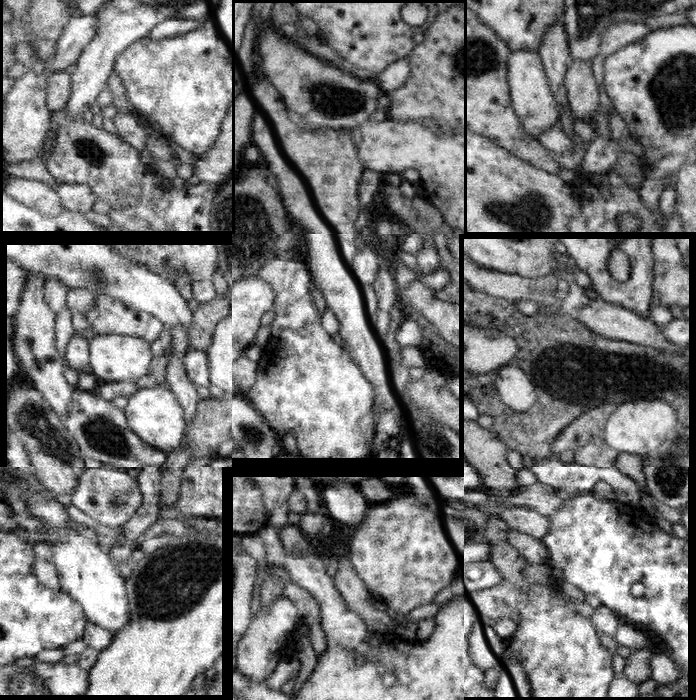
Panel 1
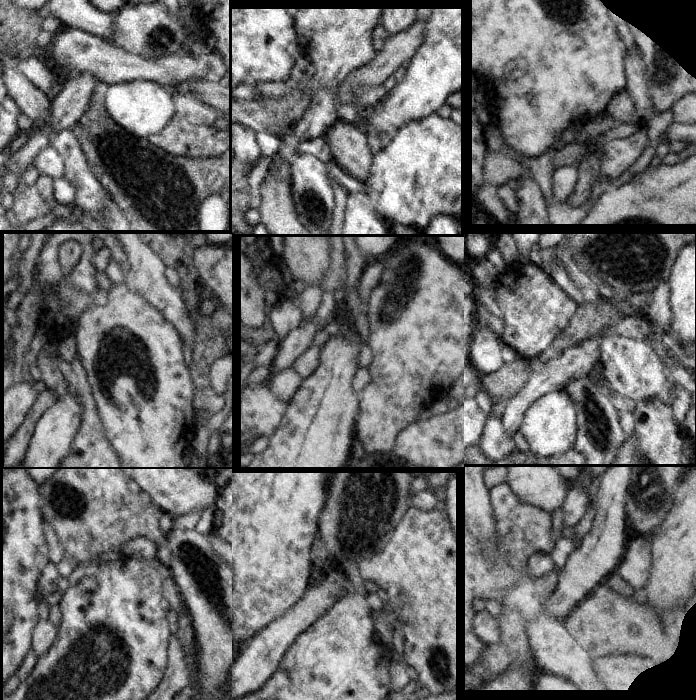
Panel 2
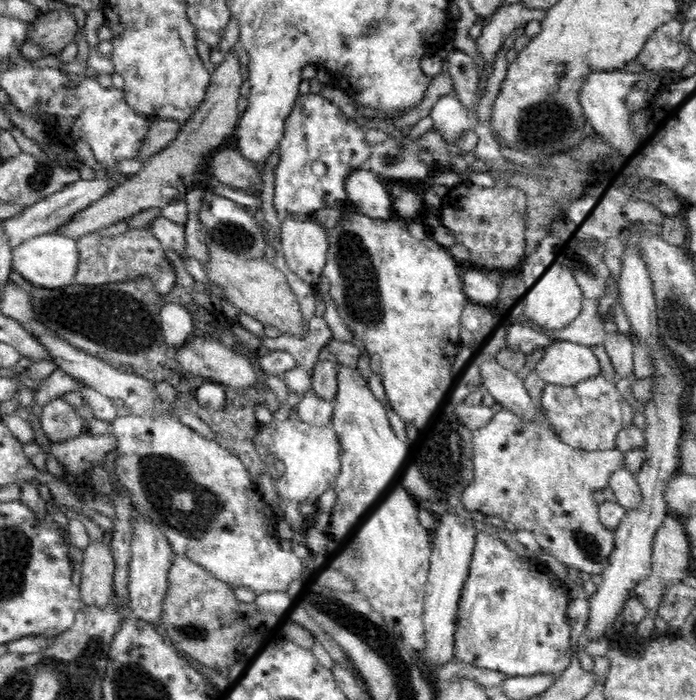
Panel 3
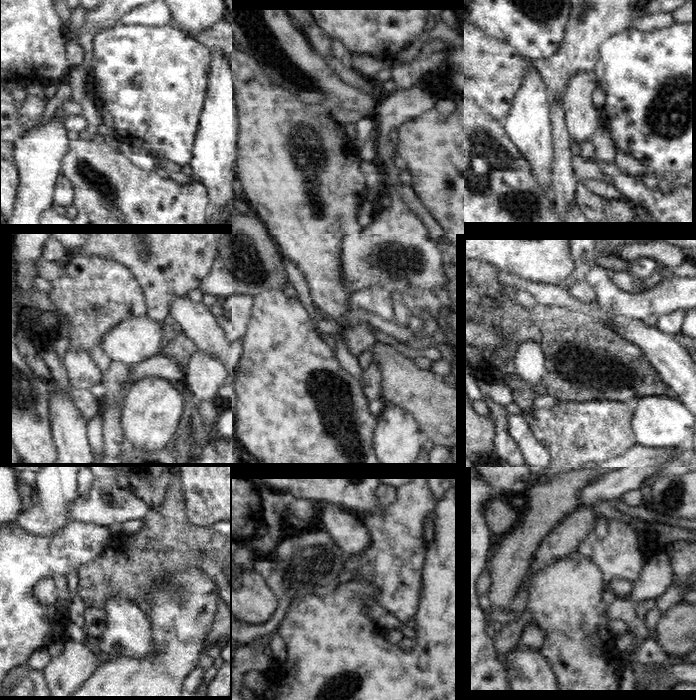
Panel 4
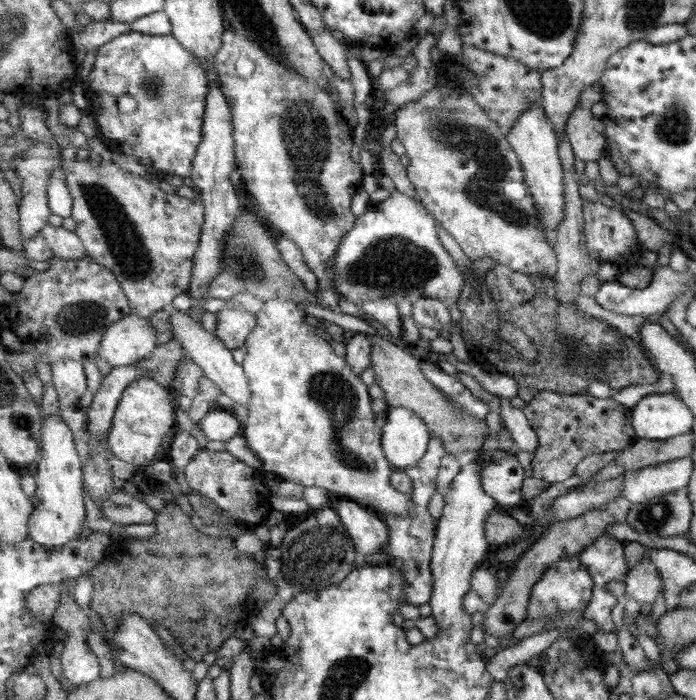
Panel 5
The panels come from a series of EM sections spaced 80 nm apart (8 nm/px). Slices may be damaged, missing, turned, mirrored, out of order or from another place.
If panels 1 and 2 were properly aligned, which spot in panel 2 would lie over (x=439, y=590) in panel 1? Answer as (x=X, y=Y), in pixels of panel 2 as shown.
(x=420, y=122)

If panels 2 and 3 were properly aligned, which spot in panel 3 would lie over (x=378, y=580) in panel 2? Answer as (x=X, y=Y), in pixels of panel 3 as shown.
(x=488, y=510)

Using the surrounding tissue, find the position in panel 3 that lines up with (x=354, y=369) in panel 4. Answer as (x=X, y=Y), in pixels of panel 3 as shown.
(x=344, y=332)

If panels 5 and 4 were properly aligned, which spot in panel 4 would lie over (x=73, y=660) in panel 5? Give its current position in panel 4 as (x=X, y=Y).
(x=70, y=655)

